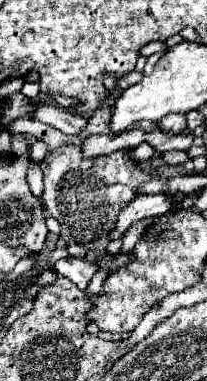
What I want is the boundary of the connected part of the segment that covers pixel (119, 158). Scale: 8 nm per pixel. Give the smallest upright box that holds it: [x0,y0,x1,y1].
[42,146,160,272]

